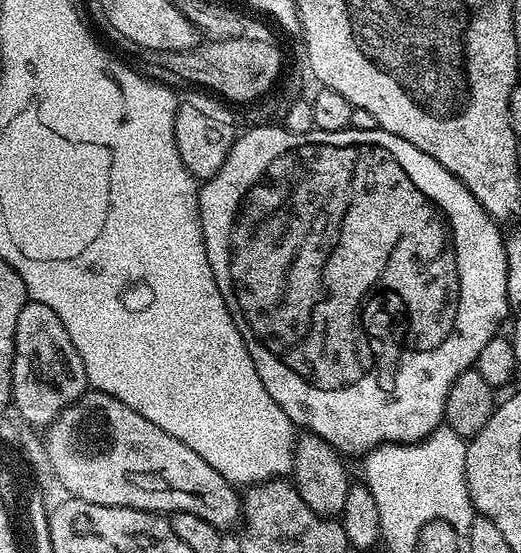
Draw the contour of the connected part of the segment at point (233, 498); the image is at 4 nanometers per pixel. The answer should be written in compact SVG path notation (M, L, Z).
M85 391L44 429L43 441L44 459L72 499L162 514L199 514L222 530L236 529L242 519L238 489L211 462L106 392Z

